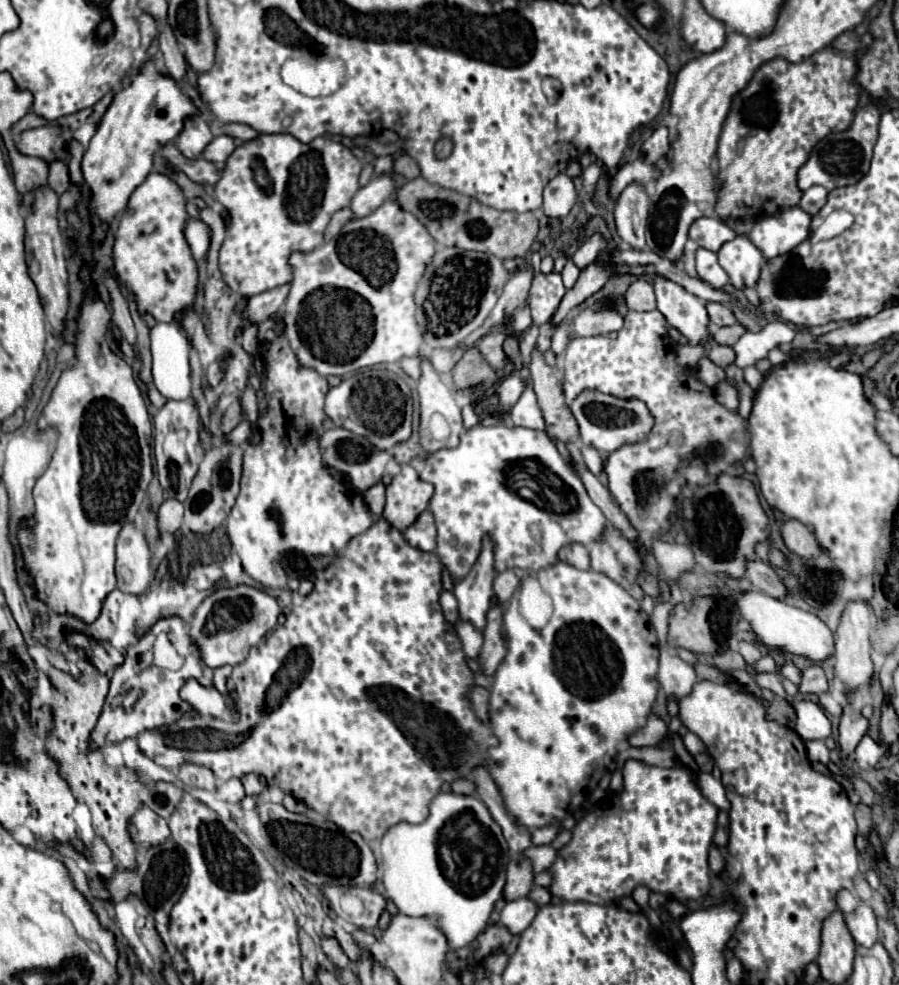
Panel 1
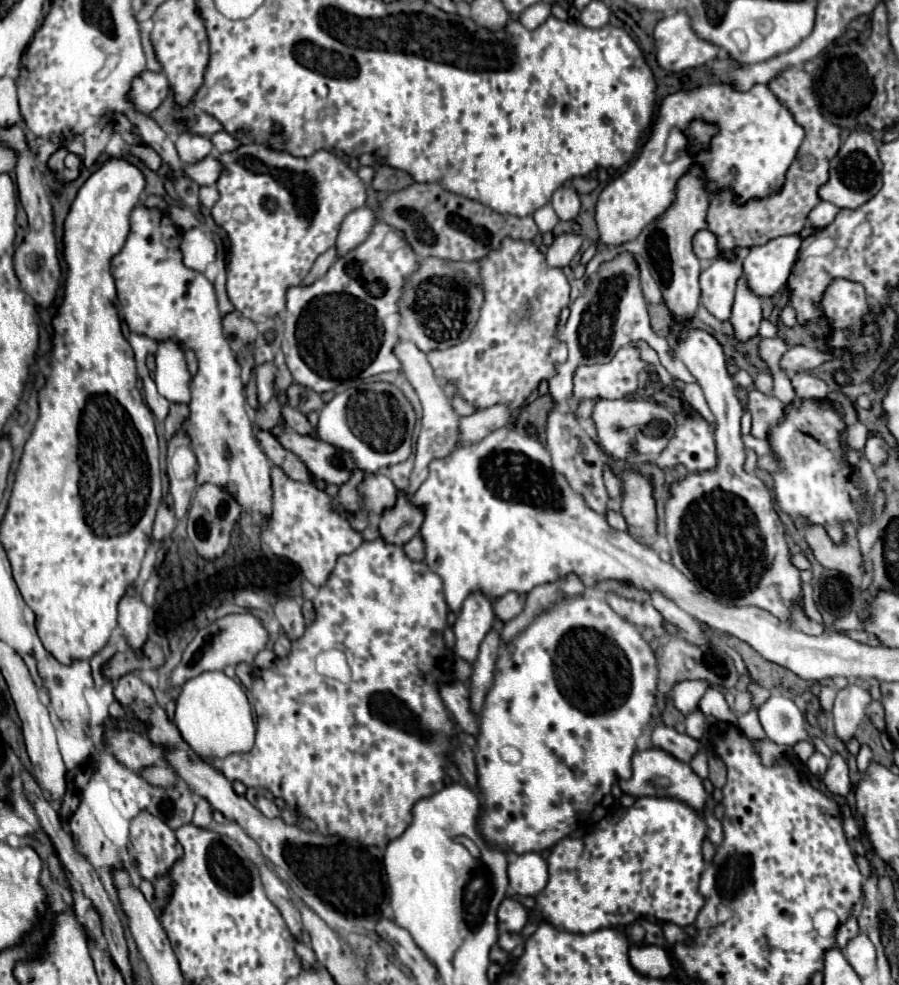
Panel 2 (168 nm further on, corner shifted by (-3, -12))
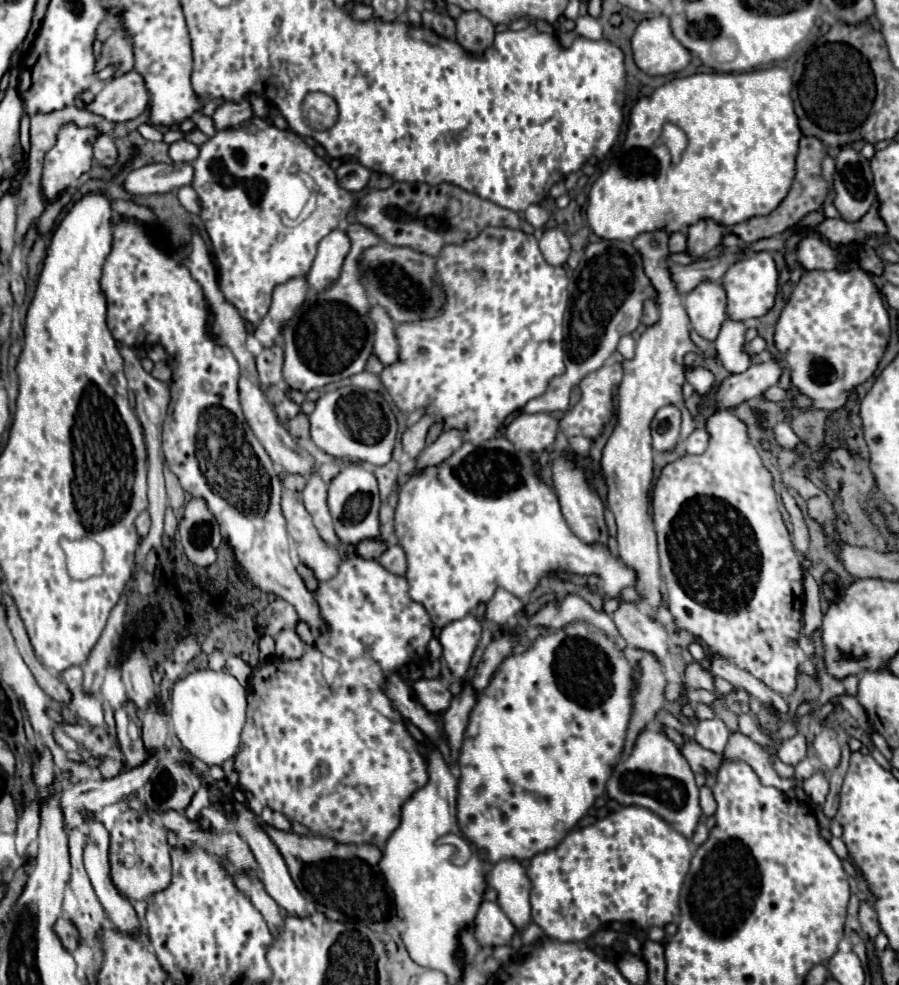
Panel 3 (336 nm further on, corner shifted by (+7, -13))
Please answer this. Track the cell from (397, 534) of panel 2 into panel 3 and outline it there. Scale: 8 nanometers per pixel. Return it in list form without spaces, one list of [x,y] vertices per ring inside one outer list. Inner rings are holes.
[[[364,540],[356,546],[356,554],[364,560],[378,560],[384,550],[386,550],[386,544],[380,540]]]

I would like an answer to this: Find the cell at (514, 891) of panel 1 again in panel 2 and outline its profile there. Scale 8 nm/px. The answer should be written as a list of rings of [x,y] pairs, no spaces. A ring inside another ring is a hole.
[[[506,897],[498,907],[498,927],[502,931],[516,931],[520,933],[528,921],[528,911],[522,903],[512,897]]]

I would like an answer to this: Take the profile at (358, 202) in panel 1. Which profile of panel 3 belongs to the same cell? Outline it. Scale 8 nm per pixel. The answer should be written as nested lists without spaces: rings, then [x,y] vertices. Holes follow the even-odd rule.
[[[332,230],[320,244],[316,260],[308,272],[308,284],[312,292],[324,292],[334,284],[342,272],[346,254],[350,252],[350,240],[344,230]]]

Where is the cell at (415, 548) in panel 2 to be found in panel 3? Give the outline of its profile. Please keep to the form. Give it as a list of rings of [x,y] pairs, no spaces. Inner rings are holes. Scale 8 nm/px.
[[[390,544],[384,554],[378,558],[378,562],[392,574],[404,576],[406,574],[406,556],[404,550],[398,544]]]

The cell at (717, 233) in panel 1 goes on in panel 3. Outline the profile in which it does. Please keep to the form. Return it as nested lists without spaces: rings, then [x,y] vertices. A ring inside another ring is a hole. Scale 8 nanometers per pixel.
[[[684,232],[670,234],[668,248],[670,248],[670,252],[686,252],[686,234]]]

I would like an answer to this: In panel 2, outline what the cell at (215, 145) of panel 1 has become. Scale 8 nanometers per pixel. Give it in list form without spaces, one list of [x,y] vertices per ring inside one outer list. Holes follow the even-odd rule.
[[[208,155],[194,165],[184,165],[184,173],[198,185],[214,185],[222,173],[222,161],[216,155]]]

